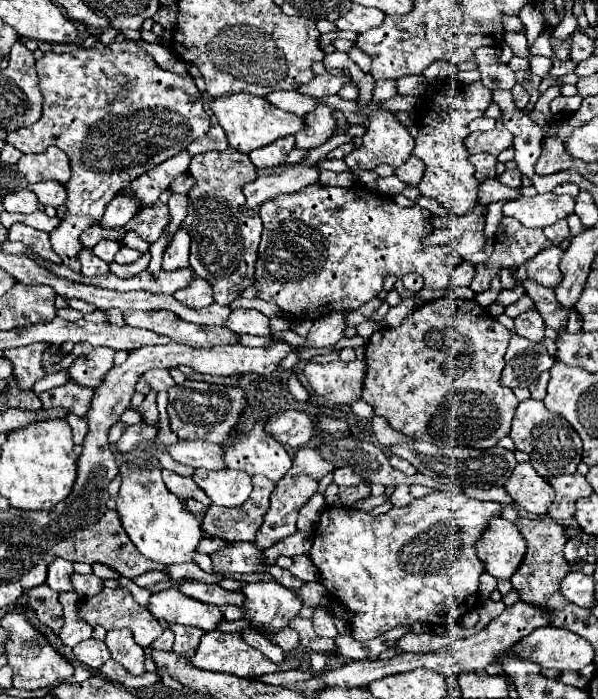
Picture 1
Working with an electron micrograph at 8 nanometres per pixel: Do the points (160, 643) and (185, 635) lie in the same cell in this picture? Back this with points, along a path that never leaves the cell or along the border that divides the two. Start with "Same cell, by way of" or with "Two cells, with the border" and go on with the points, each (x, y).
Two cells, with the border (168, 627), (175, 633), (174, 643), (172, 643), (172, 649)

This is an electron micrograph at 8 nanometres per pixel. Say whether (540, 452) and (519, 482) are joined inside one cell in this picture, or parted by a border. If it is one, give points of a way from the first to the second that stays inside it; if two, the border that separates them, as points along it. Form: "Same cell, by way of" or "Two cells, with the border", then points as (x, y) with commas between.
Two cells, with the border (530, 462), (533, 465), (533, 468), (535, 468), (535, 470), (537, 471), (537, 474), (539, 474), (539, 476), (548, 479)

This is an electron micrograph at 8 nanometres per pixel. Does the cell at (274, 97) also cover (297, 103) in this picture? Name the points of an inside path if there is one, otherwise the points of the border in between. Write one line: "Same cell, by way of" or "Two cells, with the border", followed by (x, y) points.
Same cell, by way of (286, 100)

